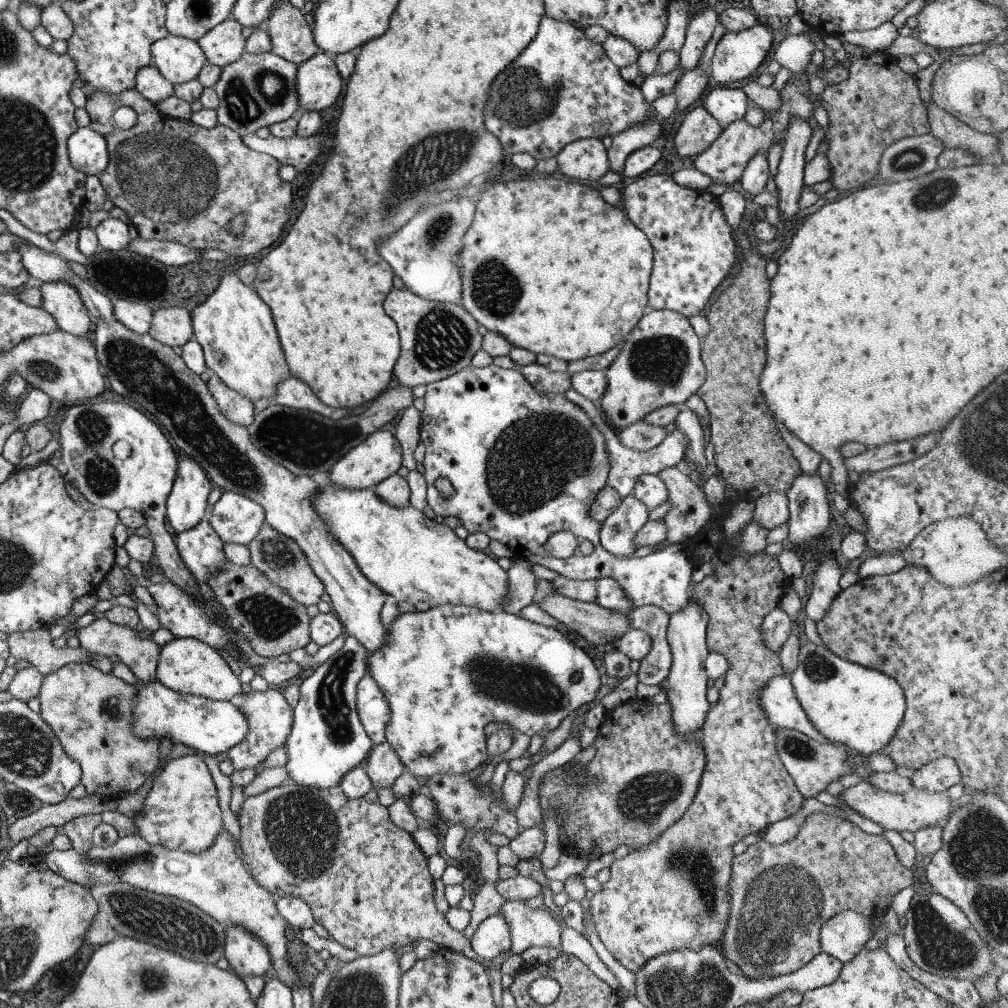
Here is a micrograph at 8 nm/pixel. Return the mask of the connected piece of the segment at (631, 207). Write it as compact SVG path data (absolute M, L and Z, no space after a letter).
M659 173L636 178L621 190L621 209L626 217L648 238L652 248L652 271L646 294L646 302L653 310L669 309L689 318L701 314L701 310L711 300L711 294L719 282L730 273L731 266L737 262L731 228L727 224L718 205L717 197L701 191L677 186L670 175Z

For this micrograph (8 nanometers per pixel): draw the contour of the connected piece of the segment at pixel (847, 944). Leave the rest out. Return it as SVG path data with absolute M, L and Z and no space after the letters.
M844 910L829 917L818 932L820 950L830 954L839 962L851 960L863 948L863 944L871 938L871 934L884 946L886 930L871 930L870 919L859 912Z

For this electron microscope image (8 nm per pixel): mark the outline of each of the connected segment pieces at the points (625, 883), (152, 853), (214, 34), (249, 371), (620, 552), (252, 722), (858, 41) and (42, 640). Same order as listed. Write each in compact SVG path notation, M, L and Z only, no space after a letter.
M725 496L717 506L711 506L711 514L706 523L689 540L684 548L694 565L708 561L713 566L711 574L698 583L690 581L689 594L708 616L706 645L709 650L722 654L728 662L718 699L710 705L699 735L699 742L705 757L698 789L681 818L668 826L653 842L638 851L612 862L609 866L609 880L602 884L599 893L590 894L588 912L595 932L607 952L628 971L636 973L648 958L668 953L675 949L697 950L703 945L713 945L719 952L720 938L728 920L731 861L731 847L746 834L758 834L775 821L786 819L799 810L802 794L797 792L795 783L785 770L776 753L773 728L764 717L758 703L757 689L773 675L783 675L777 653L772 653L762 641L760 624L766 614L778 606L780 598L790 585L790 579L781 570L776 556L764 550L752 556L733 555L733 545L740 533L722 539L721 524L727 516L729 501Z
M221 830L214 838L209 848L198 853L188 853L179 849L167 850L159 845L151 845L139 835L127 835L119 837L111 846L98 847L91 845L85 853L78 853L69 847L67 850L49 849L43 854L47 868L63 877L65 880L84 886L88 885L111 885L123 883L133 888L149 891L156 895L173 897L195 906L218 922L223 928L228 926L240 926L249 934L252 934L267 949L270 964L275 971L277 980L281 981L292 991L296 983L300 982L297 969L287 963L287 938L285 937L286 922L281 918L272 900L272 894L257 884L252 874L243 866L243 861L235 852L233 837L225 830Z
M230 17L203 34L197 44L206 62L221 68L241 56L244 40L240 24Z
M223 273L219 285L213 293L191 312L192 336L202 348L204 365L213 370L223 384L248 398L251 402L266 398L271 402L276 395L276 386L286 378L291 377L284 352L282 351L278 334L271 316L269 307L258 297L258 294L250 286L245 286L236 273Z
M632 494L623 497L619 506L600 524L600 545L613 556L631 557L637 549L633 537L648 521L648 508Z
M268 688L263 692L249 691L247 695L245 693L240 693L240 695L241 704L236 707L247 721L247 732L241 741L231 746L227 751L227 759L233 762L234 769L255 766L269 752L283 746L292 725L292 709L287 705L281 692L275 688Z
M883 22L871 30L852 30L836 35L840 43L848 42L863 49L869 55L876 51L887 49L891 42L898 36L897 29L891 22Z
M45 627L39 628L39 630L24 630L23 632L12 631L7 635L7 648L9 649L10 655L16 659L23 658L23 660L31 662L33 667L42 674L43 678L69 663L89 662L92 667L100 670L101 673L111 673L112 663L109 661L108 657L104 657L103 655L91 655L80 647L77 647L75 650L67 646L62 649L57 649L52 646L51 641L52 639L50 638L48 629Z

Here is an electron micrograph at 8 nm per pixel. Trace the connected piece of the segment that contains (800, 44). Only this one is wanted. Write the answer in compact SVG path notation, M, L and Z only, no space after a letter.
M803 34L787 35L777 44L772 59L794 77L804 73L805 64L809 63L813 50L813 44Z

